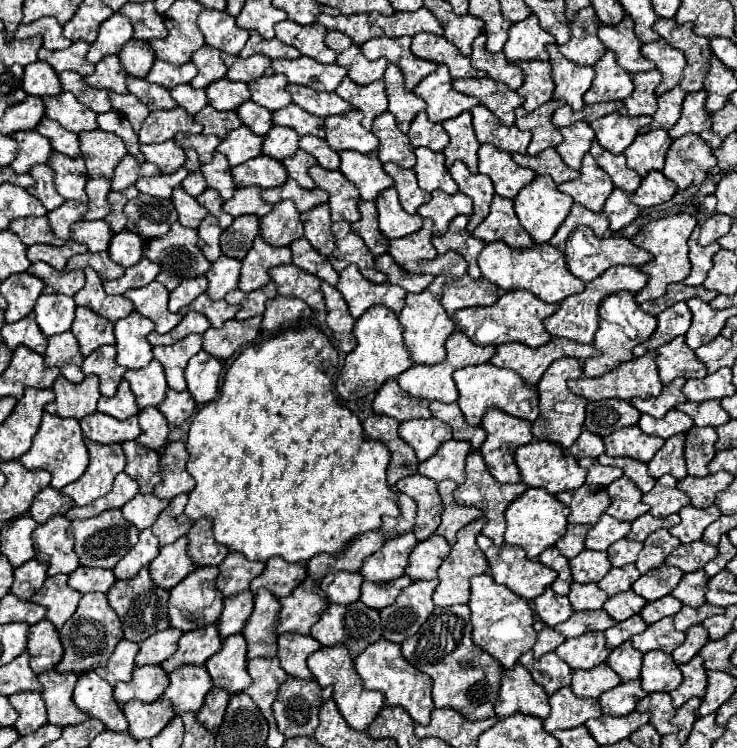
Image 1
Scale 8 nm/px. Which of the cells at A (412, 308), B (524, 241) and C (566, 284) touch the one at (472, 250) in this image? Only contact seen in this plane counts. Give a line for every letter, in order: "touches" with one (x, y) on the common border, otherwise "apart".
A: apart
B: touches (478, 237)
C: touches (477, 260)

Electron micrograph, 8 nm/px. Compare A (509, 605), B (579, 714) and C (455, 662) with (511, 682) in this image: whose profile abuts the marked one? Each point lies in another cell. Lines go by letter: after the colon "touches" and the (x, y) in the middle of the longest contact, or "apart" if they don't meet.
A: touches (509, 668)
B: touches (549, 709)
C: touches (498, 692)

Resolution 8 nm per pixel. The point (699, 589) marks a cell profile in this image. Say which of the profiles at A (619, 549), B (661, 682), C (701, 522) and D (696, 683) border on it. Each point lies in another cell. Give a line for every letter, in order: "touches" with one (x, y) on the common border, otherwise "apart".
A: apart
B: apart
C: apart
D: apart

